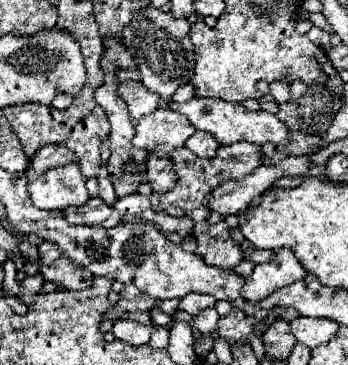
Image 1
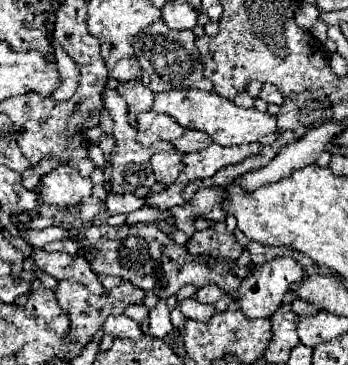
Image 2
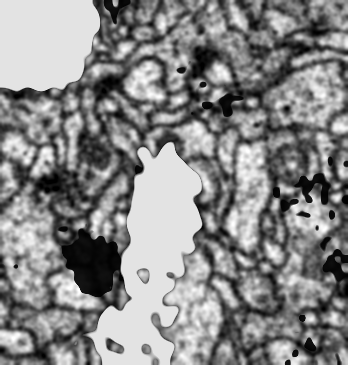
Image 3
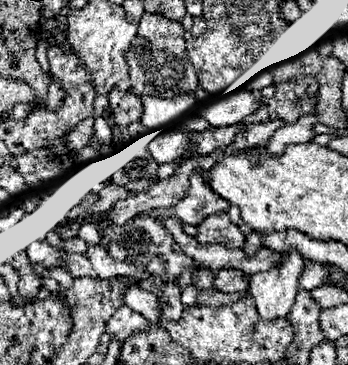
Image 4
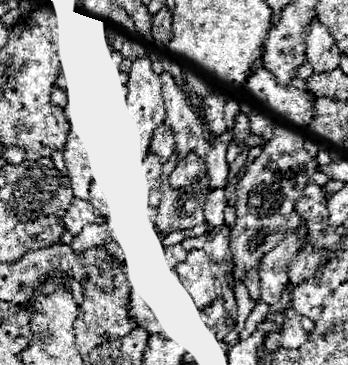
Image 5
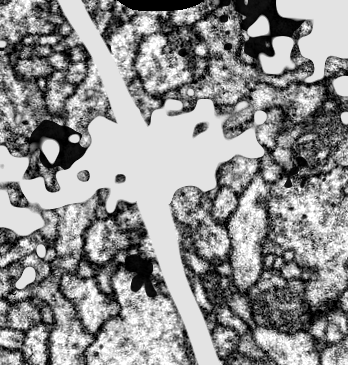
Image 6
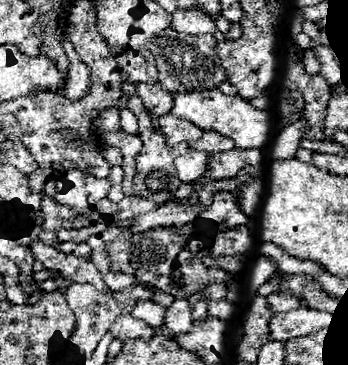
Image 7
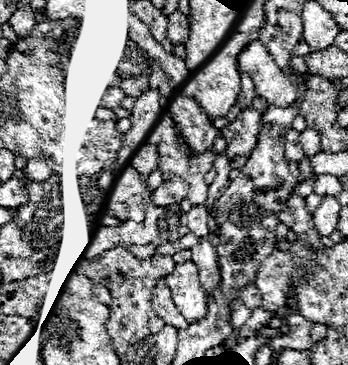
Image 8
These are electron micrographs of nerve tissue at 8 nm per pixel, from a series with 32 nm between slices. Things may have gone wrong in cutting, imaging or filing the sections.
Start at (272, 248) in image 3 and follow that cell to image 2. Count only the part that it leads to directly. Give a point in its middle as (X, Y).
(270, 95)

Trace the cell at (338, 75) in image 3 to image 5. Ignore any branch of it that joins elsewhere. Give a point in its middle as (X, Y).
(8, 238)

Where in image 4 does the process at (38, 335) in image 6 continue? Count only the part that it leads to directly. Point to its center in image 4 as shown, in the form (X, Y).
(347, 319)

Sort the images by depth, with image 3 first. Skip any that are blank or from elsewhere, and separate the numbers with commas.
3, 4, 7, 2, 5, 8, 1, 6

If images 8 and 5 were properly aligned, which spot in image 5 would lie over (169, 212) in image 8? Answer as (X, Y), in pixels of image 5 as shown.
(186, 196)

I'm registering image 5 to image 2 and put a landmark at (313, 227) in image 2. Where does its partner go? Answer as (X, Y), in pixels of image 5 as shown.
(217, 64)

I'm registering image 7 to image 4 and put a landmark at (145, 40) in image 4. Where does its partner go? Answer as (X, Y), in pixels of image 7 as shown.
(174, 37)

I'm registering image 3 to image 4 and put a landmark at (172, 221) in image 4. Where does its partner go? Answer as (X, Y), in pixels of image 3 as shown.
(124, 187)

